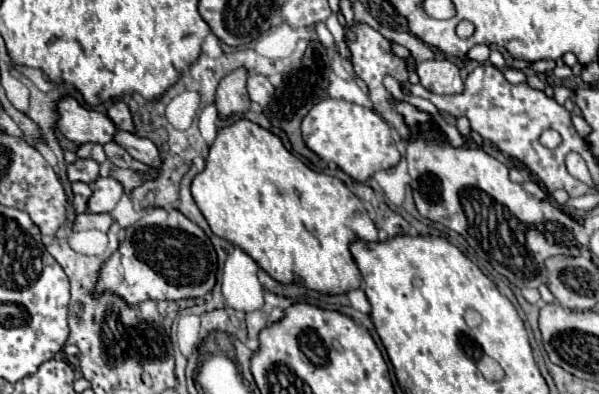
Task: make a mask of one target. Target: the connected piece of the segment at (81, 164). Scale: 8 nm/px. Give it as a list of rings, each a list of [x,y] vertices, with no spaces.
[[[92,158],[74,160],[66,168],[66,176],[70,182],[94,182],[98,178],[98,162],[92,162]]]

